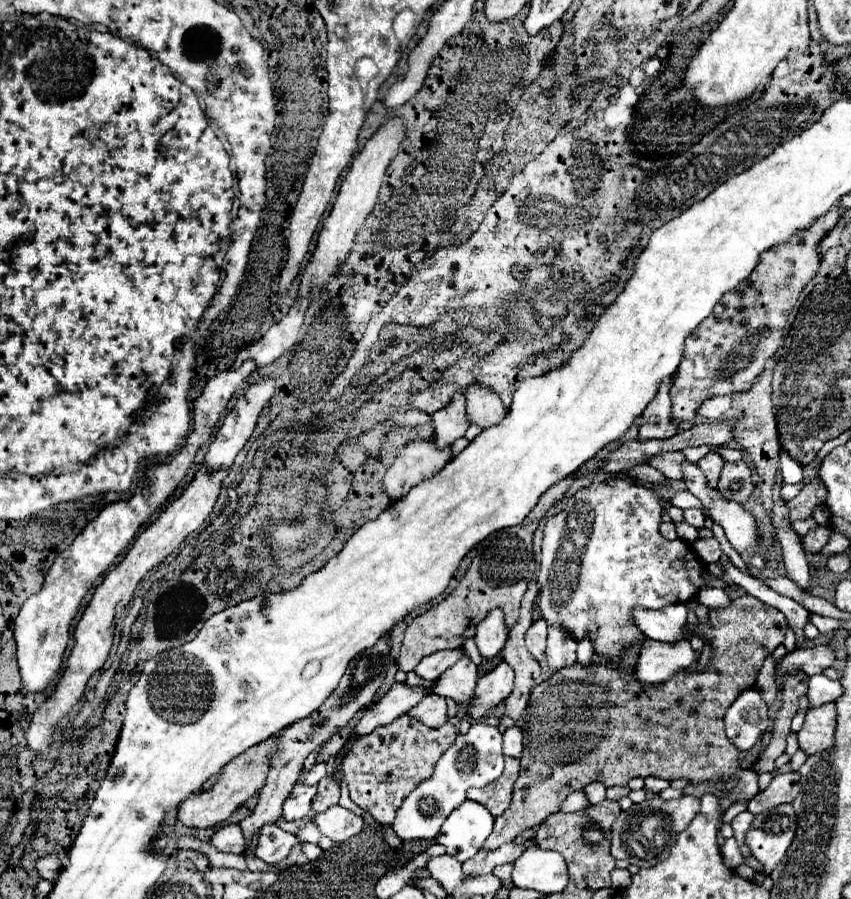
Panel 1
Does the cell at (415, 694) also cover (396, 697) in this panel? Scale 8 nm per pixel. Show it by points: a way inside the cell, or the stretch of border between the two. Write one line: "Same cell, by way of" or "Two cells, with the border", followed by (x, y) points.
Same cell, by way of (405, 699)

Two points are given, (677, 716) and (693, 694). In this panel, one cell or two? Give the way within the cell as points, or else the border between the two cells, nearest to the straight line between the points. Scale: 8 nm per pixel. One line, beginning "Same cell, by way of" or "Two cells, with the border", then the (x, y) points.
Same cell, by way of (686, 706)

